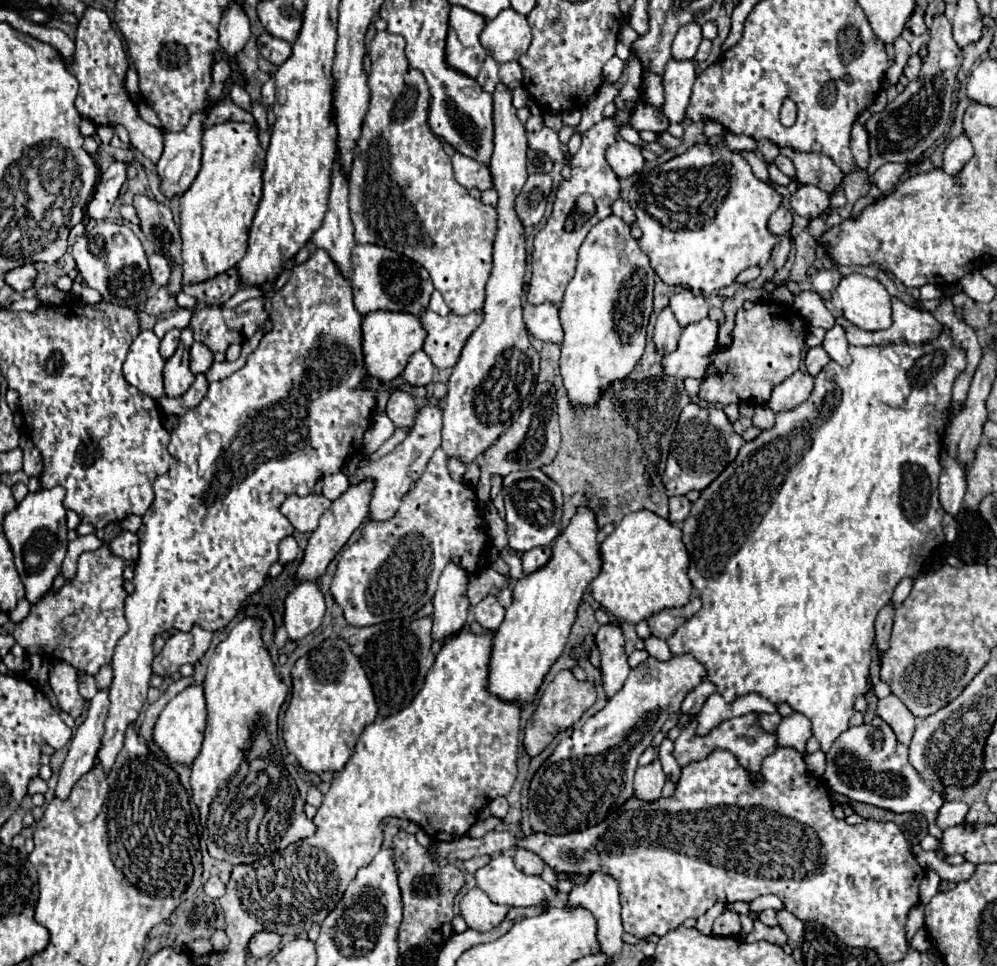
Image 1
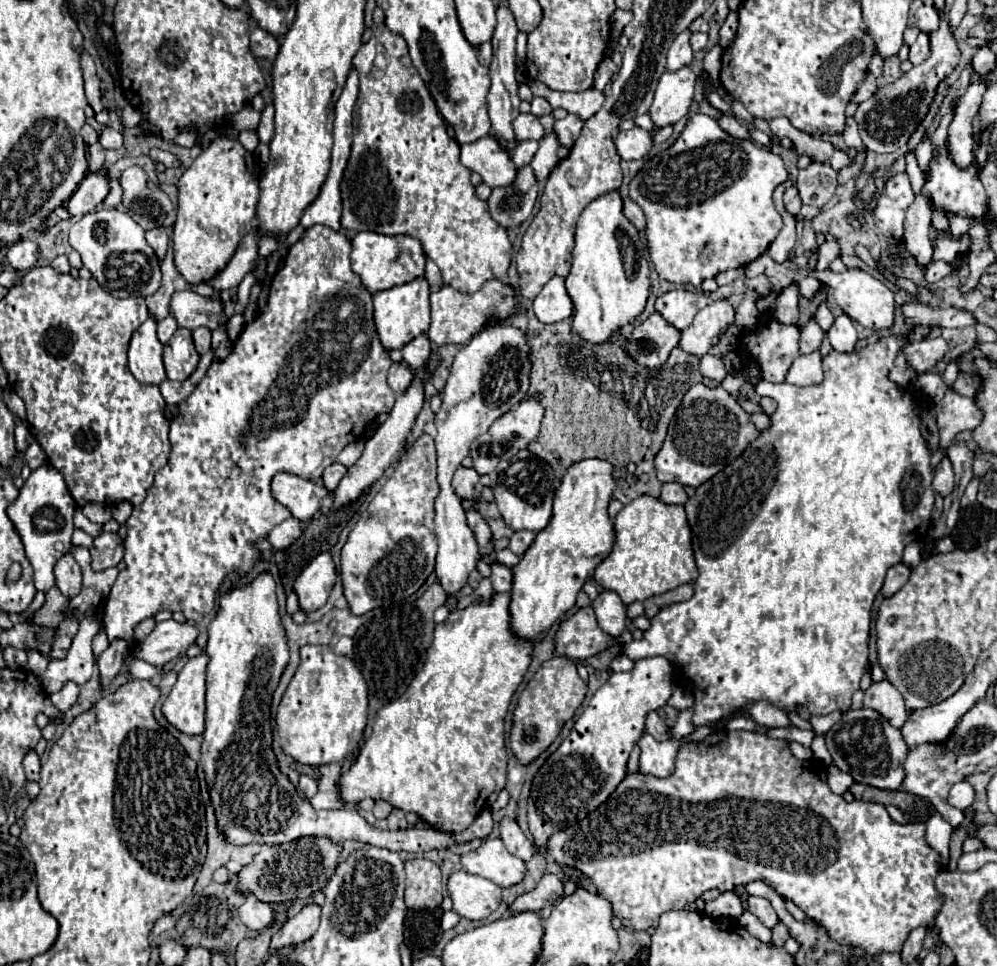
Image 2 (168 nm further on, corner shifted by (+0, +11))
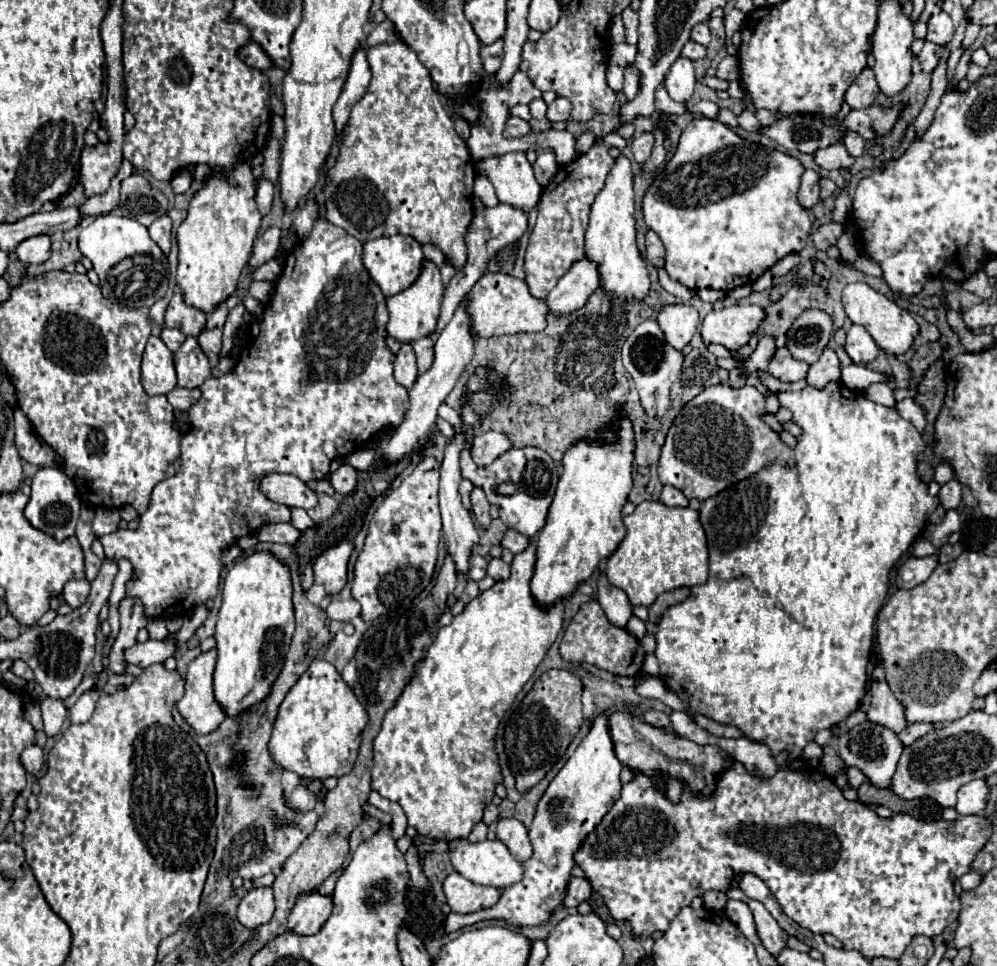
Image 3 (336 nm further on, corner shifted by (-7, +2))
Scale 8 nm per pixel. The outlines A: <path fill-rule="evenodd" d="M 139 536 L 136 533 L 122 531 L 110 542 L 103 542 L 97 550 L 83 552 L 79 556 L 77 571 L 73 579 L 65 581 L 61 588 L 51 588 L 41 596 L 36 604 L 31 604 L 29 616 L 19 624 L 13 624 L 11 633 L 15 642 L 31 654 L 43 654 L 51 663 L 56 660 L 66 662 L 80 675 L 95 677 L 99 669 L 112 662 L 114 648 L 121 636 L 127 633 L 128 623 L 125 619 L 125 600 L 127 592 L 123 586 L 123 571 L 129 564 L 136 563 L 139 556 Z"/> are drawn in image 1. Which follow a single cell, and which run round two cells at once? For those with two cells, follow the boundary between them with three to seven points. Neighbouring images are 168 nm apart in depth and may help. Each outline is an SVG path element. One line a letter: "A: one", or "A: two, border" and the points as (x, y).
A: two, border (108, 543), (108, 548), (128, 564)

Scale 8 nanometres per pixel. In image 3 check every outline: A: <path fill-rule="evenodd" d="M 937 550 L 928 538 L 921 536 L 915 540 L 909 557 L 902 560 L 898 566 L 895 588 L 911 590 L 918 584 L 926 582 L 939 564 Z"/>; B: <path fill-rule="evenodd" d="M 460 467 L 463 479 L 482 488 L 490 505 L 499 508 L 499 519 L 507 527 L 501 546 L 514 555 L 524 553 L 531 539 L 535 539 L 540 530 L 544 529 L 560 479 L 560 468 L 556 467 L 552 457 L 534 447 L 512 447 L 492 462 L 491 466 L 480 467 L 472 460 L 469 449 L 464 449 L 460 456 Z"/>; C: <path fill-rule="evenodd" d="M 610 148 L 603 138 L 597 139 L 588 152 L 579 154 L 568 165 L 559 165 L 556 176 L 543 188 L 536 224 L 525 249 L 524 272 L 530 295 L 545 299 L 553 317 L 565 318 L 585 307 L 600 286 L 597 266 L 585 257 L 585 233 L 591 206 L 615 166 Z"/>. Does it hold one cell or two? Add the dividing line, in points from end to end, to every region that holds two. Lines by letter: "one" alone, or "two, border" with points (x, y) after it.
A: two, border (936, 553), (934, 552), (924, 557), (910, 555)
B: two, border (507, 529), (515, 529), (531, 538)
C: two, border (584, 257), (577, 261), (557, 281), (546, 298)

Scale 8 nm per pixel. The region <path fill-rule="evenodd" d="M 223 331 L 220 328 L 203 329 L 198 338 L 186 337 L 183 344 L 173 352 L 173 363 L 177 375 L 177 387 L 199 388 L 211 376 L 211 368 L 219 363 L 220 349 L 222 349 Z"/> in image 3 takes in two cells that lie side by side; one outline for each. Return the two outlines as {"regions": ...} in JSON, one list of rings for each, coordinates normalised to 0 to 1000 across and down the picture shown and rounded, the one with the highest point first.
{"regions":[[[[221,340],[204,341],[204,345],[199,348],[199,355],[203,364],[209,370],[212,380],[220,376],[221,361],[223,361],[224,343]]],[[[187,349],[181,360],[174,364],[174,376],[178,388],[178,401],[200,402],[212,389],[211,374],[203,364],[197,350]]]]}

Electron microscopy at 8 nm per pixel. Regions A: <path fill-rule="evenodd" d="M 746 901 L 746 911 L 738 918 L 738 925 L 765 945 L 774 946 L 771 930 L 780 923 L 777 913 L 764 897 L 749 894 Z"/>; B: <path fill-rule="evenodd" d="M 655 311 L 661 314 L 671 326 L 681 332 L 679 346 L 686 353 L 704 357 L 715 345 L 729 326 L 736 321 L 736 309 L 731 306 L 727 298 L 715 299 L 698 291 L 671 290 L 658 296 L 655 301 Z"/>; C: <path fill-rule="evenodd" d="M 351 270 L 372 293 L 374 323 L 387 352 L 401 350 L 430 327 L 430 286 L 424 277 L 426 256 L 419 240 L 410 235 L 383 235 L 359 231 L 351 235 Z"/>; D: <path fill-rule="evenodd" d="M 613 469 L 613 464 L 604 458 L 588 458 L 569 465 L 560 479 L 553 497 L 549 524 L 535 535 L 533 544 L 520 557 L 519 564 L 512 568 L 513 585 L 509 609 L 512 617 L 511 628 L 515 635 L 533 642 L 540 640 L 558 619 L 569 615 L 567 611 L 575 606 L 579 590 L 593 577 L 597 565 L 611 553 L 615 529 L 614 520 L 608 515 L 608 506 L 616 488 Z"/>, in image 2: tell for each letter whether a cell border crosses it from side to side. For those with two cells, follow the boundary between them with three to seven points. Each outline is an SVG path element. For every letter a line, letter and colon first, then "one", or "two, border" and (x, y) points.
A: two, border (746, 910), (751, 912), (770, 930)
B: two, border (711, 298), (694, 315), (692, 321), (680, 331)
C: two, border (423, 276), (417, 276), (403, 284), (396, 284), (372, 294)
D: one

